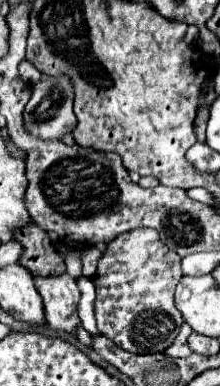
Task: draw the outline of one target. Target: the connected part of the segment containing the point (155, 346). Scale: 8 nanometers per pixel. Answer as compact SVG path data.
M137 228L117 236L109 248L103 252L103 258L97 266L95 276L91 278L97 288L97 302L95 302L95 318L97 330L111 338L117 346L133 354L151 354L163 352L179 334L183 324L181 312L173 304L175 286L181 278L181 256L161 240L159 232L153 228Z

